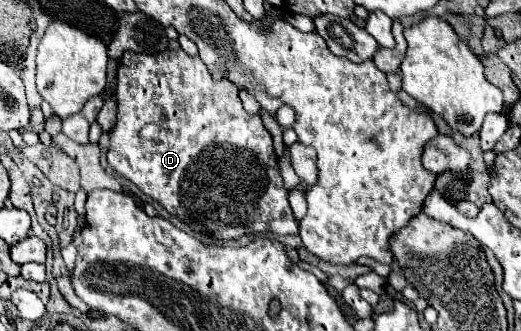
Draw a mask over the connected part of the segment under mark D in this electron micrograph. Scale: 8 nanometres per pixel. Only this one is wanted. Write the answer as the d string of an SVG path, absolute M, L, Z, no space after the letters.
M166 50L158 54L130 54L126 52L119 60L117 69L116 104L118 104L118 120L114 128L110 130L110 148L108 148L108 164L126 176L130 182L134 182L146 196L152 196L160 206L186 222L192 230L202 232L210 238L226 238L224 232L228 230L244 230L244 232L272 232L272 234L298 234L298 222L292 216L290 204L288 204L288 192L282 186L282 176L278 168L278 158L272 148L272 136L262 124L260 116L252 116L242 108L242 102L238 98L238 88L232 82L226 82L226 78L212 78L206 70L204 62L198 56L188 56L182 50Z

